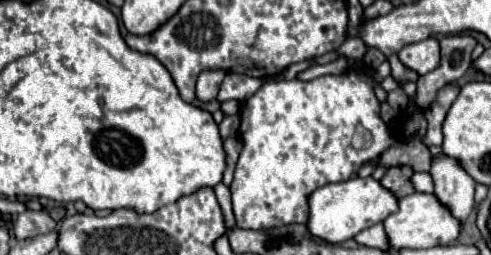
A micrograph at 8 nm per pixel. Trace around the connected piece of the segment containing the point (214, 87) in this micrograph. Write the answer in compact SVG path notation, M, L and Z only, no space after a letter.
M205 71L201 73L201 77L197 79L197 99L201 103L209 103L217 97L217 91L219 91L219 85L223 81L225 73L221 71Z

